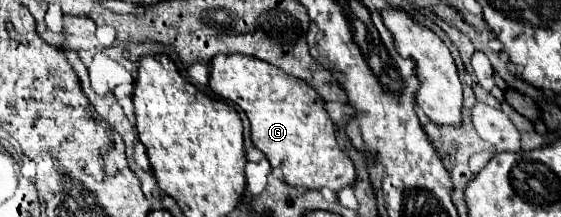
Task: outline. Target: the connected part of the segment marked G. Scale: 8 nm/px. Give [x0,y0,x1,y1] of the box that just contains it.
[209,55,355,191]

